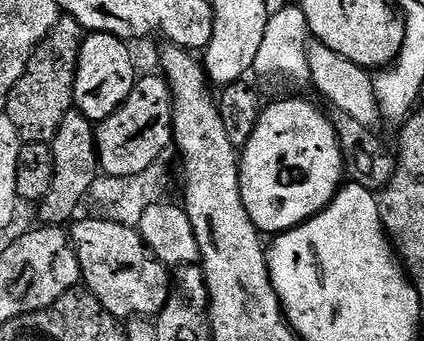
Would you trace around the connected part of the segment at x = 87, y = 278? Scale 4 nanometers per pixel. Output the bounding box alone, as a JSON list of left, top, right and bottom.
[69,215,173,318]

